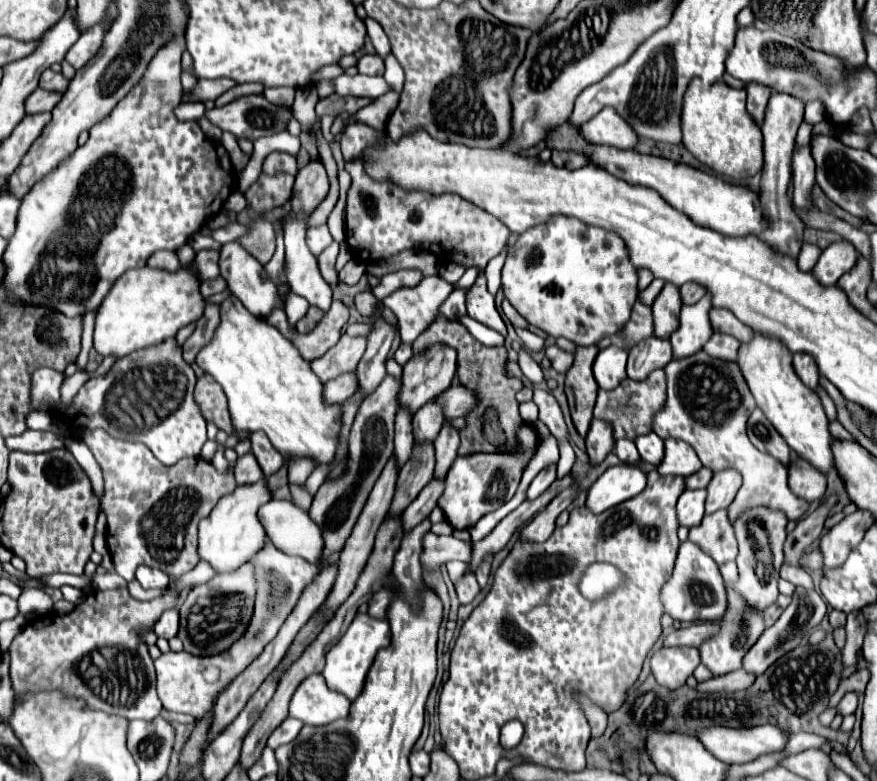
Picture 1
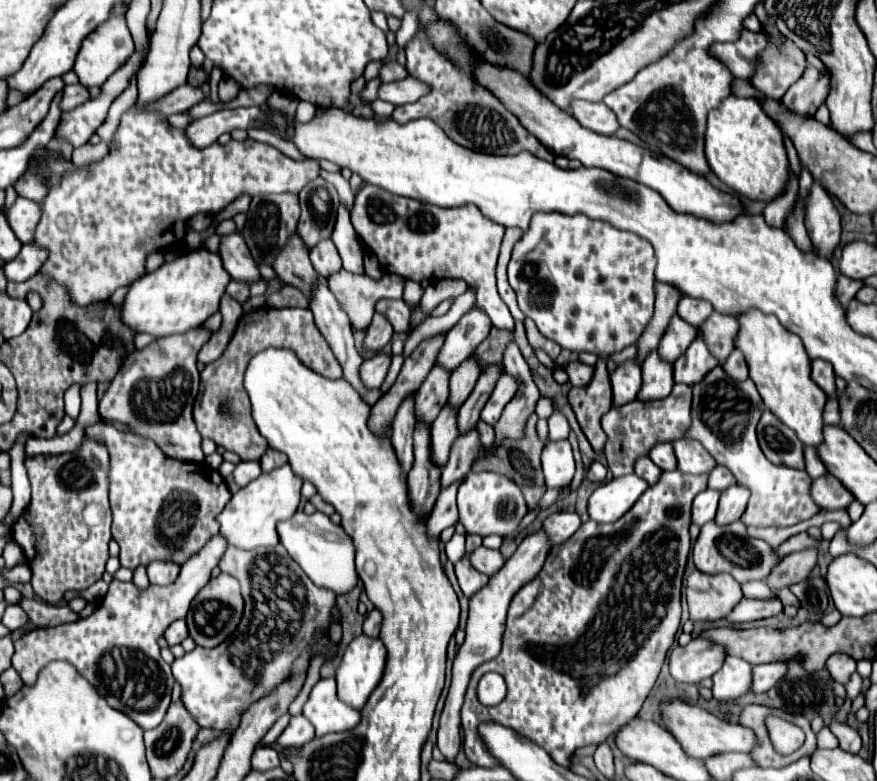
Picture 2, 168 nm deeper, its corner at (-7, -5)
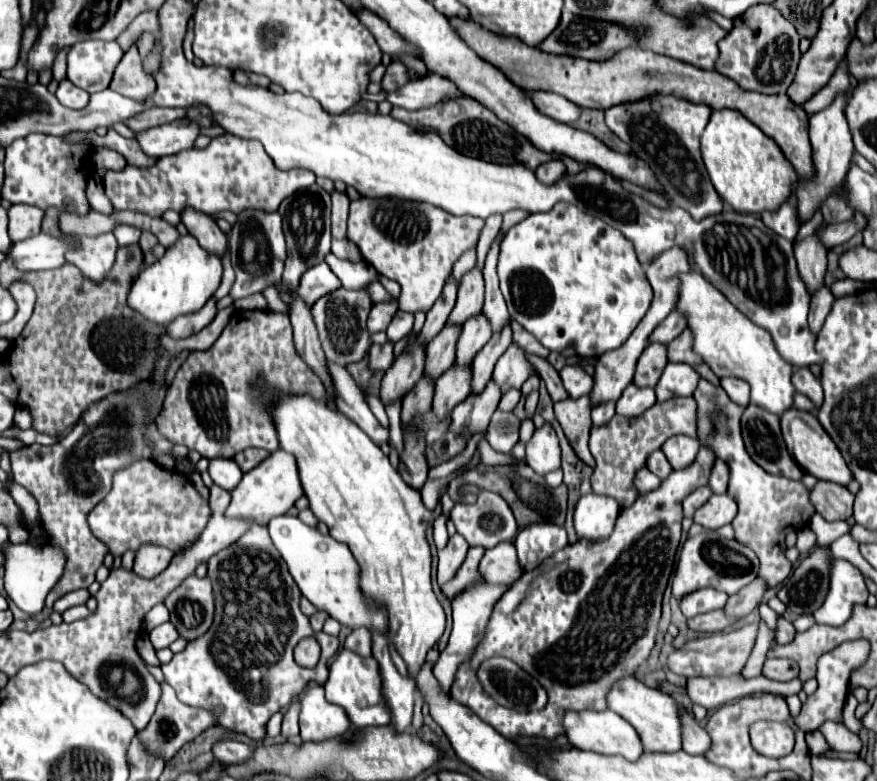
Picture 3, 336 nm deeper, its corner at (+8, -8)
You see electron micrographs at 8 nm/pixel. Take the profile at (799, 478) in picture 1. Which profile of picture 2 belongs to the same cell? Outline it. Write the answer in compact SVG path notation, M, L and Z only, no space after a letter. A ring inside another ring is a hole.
M829 473L813 481L811 493L815 497L815 503L823 509L847 509L855 499L851 491L847 491L847 487L843 491L843 483Z

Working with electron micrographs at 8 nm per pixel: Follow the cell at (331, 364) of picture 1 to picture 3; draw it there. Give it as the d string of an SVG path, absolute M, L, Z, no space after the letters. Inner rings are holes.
M396 300L374 304L372 310L370 310L370 316L368 316L368 332L370 334L384 332L388 328L392 316L396 314L396 310L398 310L398 302Z

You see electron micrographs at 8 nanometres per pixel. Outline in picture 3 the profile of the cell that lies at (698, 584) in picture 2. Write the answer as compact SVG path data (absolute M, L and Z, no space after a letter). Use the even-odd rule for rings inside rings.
M700 588L696 592L690 592L680 600L680 610L686 618L694 618L704 612L712 612L718 608L724 608L728 602L726 592L718 592L714 588Z

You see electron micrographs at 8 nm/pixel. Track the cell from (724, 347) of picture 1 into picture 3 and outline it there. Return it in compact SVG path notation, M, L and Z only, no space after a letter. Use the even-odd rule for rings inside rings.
M724 376L724 378L720 378L720 384L722 384L722 388L728 392L728 396L734 402L738 402L742 406L748 406L748 400L750 400L750 386L748 386L748 382L744 382L740 378Z

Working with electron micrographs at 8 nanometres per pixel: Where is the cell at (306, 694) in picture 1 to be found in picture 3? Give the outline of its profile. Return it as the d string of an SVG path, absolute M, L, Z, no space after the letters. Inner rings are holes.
M310 684L300 694L300 738L302 742L330 740L330 736L342 736L350 730L350 720L346 712L326 702L324 688L320 684Z

